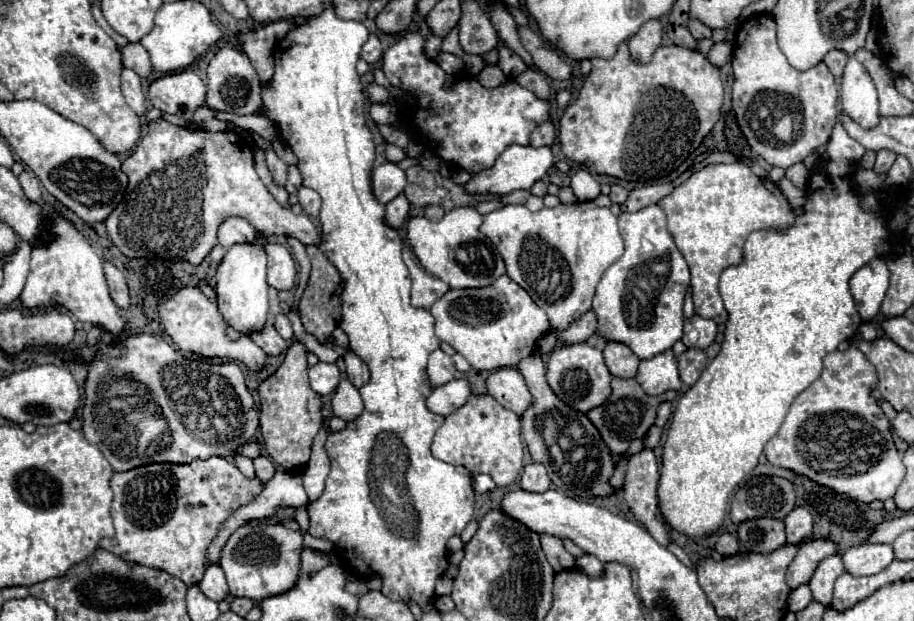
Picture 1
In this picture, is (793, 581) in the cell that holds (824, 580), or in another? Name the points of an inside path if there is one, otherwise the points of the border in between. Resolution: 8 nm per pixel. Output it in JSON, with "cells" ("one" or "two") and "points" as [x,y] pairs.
{"cells":"two","points":[[808,584],[818,565],[824,559],[838,554]]}

